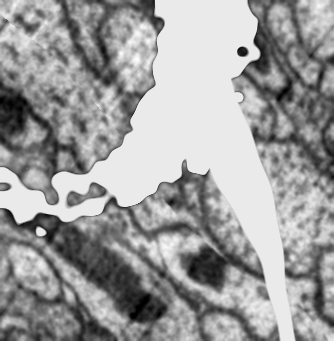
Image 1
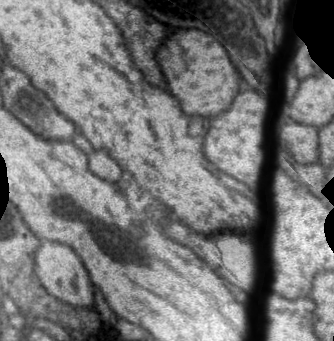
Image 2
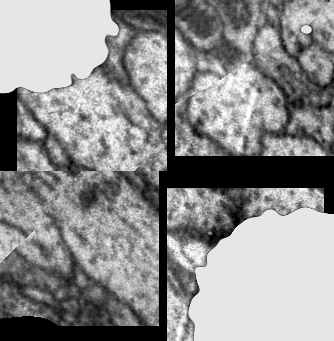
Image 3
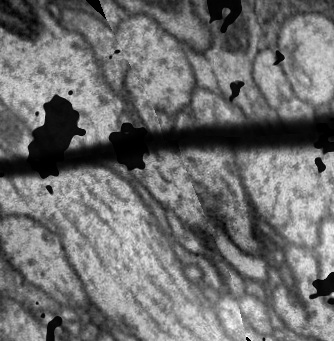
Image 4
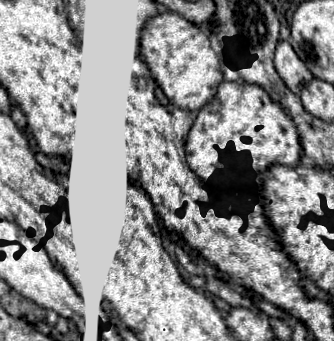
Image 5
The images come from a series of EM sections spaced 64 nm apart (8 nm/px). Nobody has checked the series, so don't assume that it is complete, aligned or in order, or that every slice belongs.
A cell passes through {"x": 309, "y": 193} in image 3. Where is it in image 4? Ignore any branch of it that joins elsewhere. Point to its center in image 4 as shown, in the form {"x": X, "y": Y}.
{"x": 292, "y": 171}

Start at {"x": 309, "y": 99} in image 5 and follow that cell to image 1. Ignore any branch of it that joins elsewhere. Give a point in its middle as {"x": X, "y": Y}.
{"x": 309, "y": 70}

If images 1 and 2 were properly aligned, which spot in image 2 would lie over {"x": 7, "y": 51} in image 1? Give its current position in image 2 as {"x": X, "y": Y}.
{"x": 36, "y": 48}

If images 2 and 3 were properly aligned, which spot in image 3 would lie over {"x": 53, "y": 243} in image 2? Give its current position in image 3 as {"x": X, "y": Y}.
{"x": 3, "y": 223}

